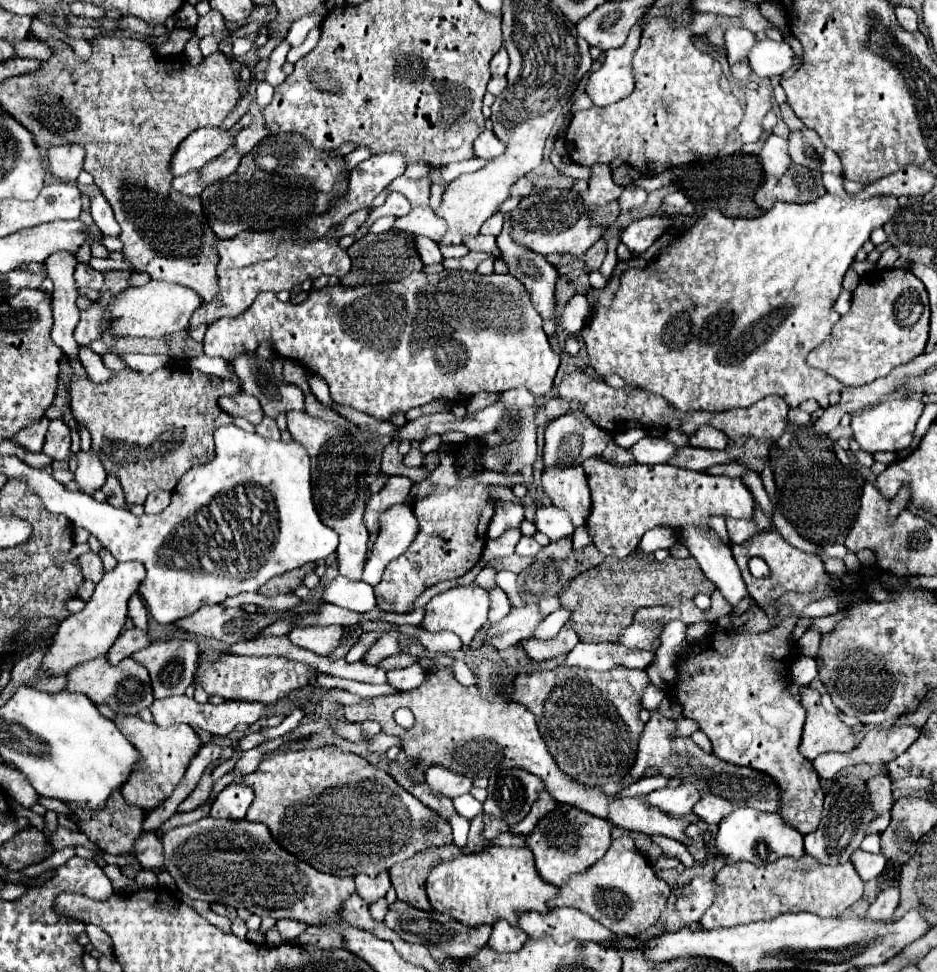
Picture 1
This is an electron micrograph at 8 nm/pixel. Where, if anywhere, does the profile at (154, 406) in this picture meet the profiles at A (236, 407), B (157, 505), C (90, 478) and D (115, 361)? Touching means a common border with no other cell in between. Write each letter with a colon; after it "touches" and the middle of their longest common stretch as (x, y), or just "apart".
A: touches (221, 408)
B: touches (153, 491)
C: touches (100, 460)
D: touches (121, 370)

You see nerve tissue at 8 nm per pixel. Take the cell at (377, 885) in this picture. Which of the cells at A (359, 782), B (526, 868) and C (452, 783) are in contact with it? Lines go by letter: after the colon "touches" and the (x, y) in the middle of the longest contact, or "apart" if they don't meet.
A: touches (370, 875)
B: apart
C: apart

